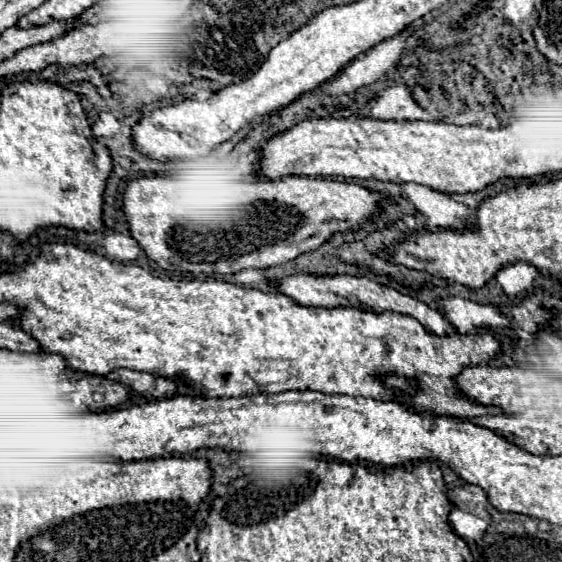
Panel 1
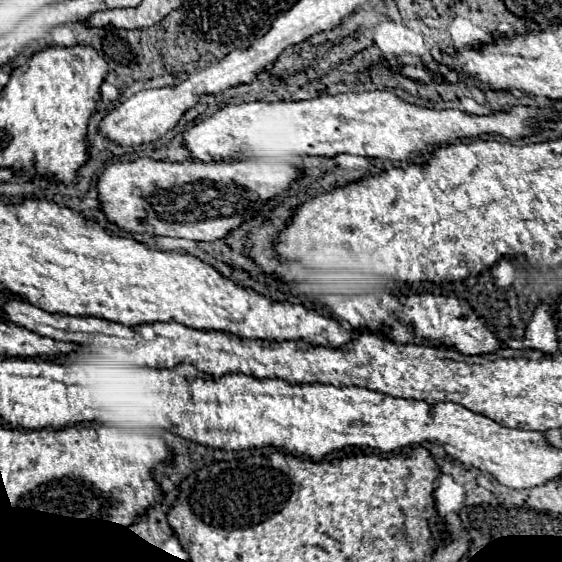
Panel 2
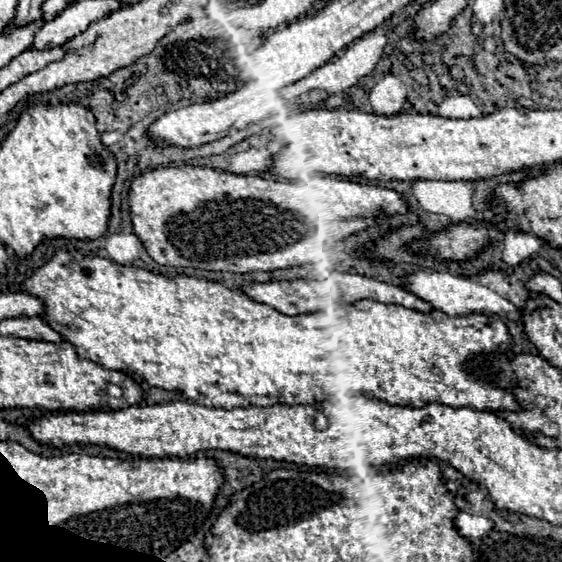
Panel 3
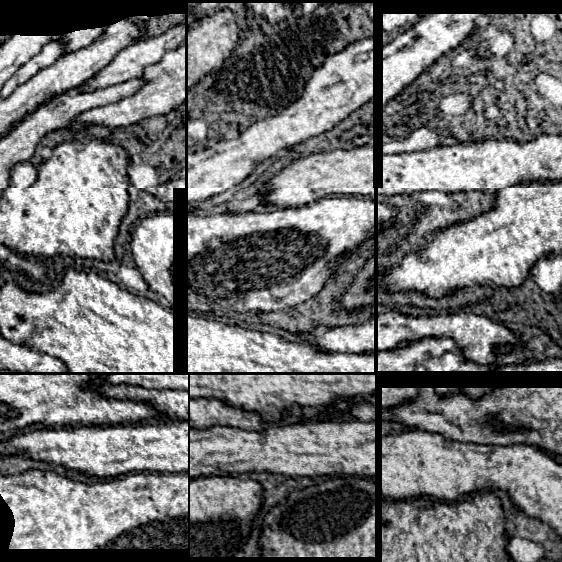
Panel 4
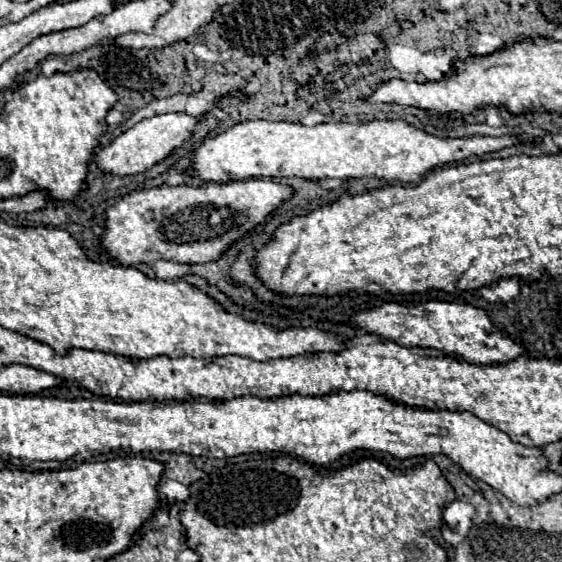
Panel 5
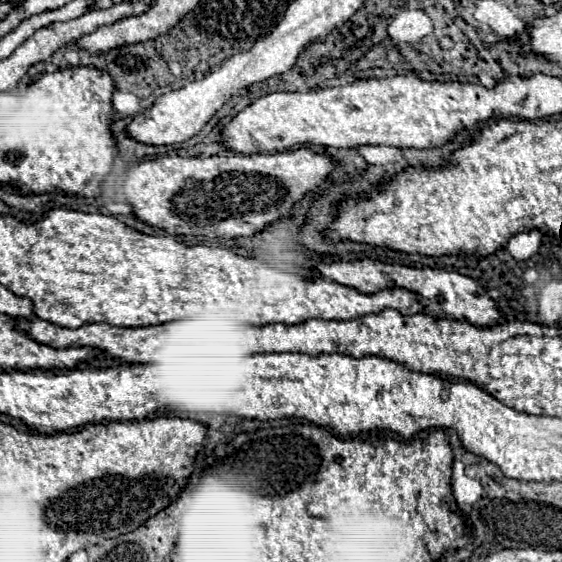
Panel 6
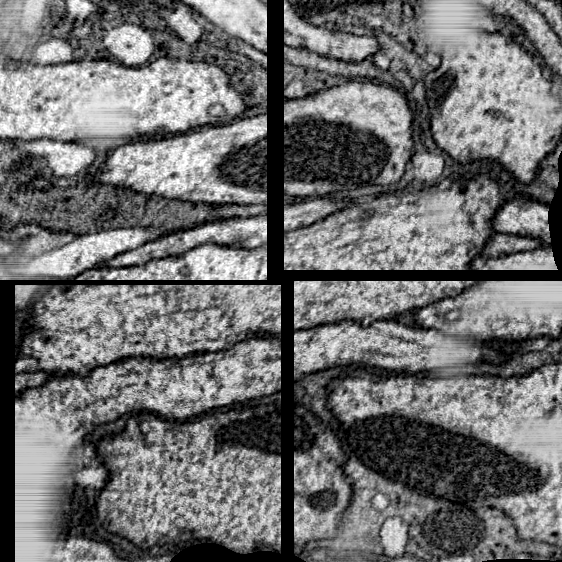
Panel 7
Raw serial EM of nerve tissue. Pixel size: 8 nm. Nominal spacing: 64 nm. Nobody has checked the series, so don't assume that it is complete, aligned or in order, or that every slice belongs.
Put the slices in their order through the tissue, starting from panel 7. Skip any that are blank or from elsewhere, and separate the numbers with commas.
7, 3, 1, 4, 6, 2, 5

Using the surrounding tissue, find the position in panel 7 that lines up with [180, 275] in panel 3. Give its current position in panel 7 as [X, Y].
[381, 195]

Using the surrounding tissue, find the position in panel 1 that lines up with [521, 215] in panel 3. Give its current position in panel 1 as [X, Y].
[522, 235]

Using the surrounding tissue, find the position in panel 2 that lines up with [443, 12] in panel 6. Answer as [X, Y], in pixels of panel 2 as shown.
[425, 30]

